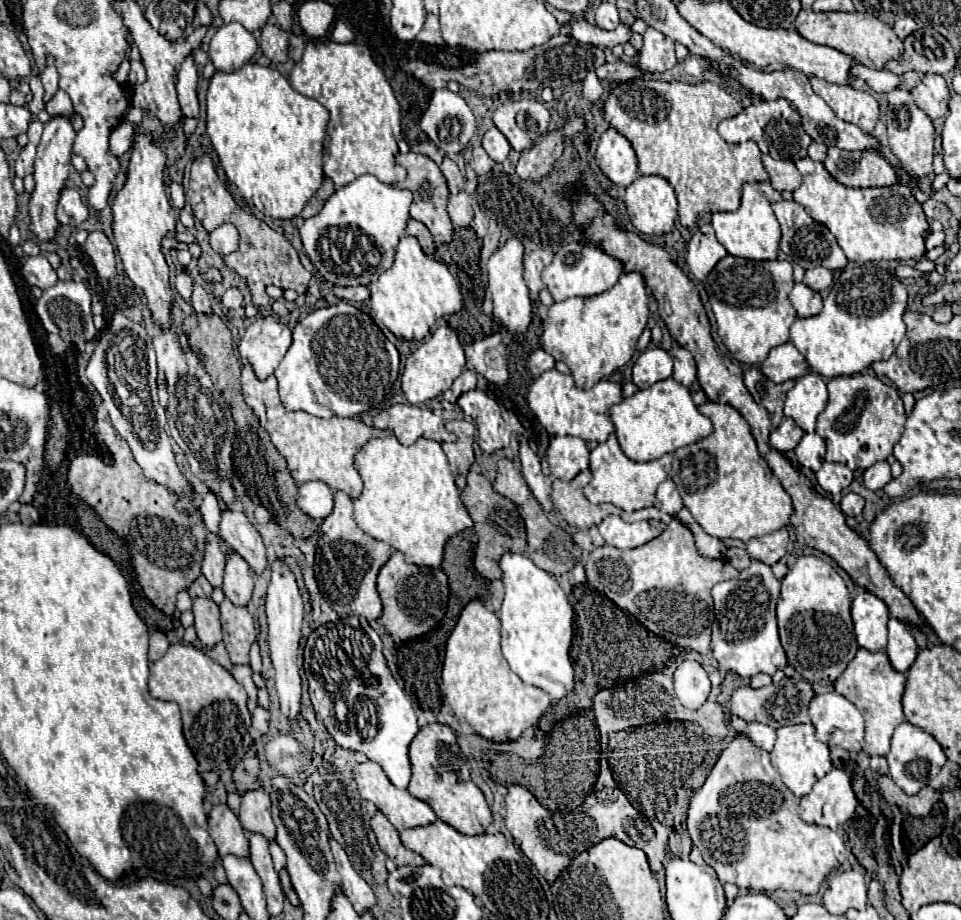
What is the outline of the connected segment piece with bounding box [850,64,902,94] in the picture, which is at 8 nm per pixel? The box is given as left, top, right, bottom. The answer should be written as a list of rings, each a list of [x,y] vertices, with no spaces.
[[[852,64],[850,72],[856,78],[864,80],[874,92],[880,92],[880,94],[888,94],[894,88],[902,86],[902,78],[894,72],[888,72],[888,70],[872,70],[872,68],[866,68],[862,64]]]

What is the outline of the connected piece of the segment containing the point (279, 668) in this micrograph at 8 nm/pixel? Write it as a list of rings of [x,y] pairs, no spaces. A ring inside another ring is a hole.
[[[276,558],[272,562],[272,578],[266,594],[266,616],[268,616],[268,646],[276,670],[274,680],[280,698],[280,710],[288,720],[294,720],[302,710],[302,680],[300,680],[296,658],[298,658],[298,642],[302,636],[300,628],[304,618],[304,606],[302,606],[302,596],[296,578],[282,558]]]

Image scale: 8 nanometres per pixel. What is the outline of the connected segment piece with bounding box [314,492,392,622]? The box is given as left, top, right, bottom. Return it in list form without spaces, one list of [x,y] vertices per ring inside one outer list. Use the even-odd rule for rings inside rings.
[[[346,492],[334,494],[334,510],[322,522],[320,530],[322,534],[318,538],[314,572],[322,596],[340,616],[354,612],[358,616],[364,616],[368,622],[376,620],[382,614],[382,602],[376,592],[376,576],[390,558],[392,546],[364,534],[356,526],[352,518],[352,498]]]

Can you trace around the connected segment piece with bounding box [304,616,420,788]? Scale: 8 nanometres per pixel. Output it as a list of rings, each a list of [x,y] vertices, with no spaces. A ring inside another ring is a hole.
[[[348,616],[338,622],[318,626],[308,636],[304,646],[304,670],[310,684],[310,700],[314,704],[316,718],[324,722],[336,744],[348,750],[364,752],[372,762],[382,766],[394,786],[406,788],[410,782],[408,746],[420,728],[412,704],[386,666],[378,634],[372,628],[362,628],[358,616]],[[334,672],[340,672],[342,676],[338,682],[338,692],[330,692],[326,688],[328,680],[334,682]],[[336,696],[344,698],[348,706],[348,720],[344,724],[334,716]]]

